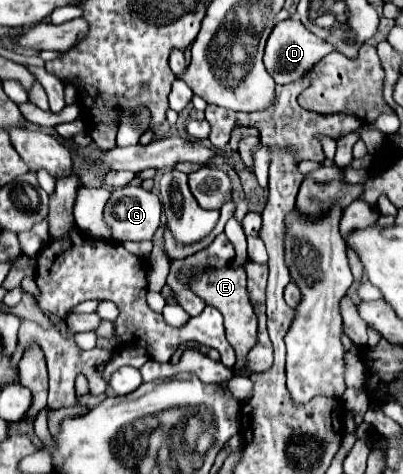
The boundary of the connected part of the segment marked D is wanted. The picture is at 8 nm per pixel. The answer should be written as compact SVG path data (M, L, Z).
M295 19L279 21L273 29L273 33L269 35L269 41L265 47L265 69L275 79L275 83L285 85L285 83L305 77L309 73L309 69L331 51L333 51L333 47L329 43L321 41L319 37L315 37L311 31L307 31L301 25L301 21L295 21Z

